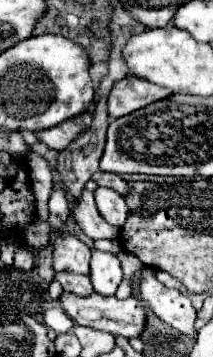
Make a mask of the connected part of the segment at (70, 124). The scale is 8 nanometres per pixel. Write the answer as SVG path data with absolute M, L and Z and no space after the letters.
M86 112L86 114L80 114L76 118L70 118L70 120L62 122L62 124L58 124L56 128L38 132L36 136L46 146L62 152L64 148L68 148L68 144L72 140L76 140L76 136L80 136L80 132L86 132L90 128L90 122L92 122L92 116L88 116L88 112Z

